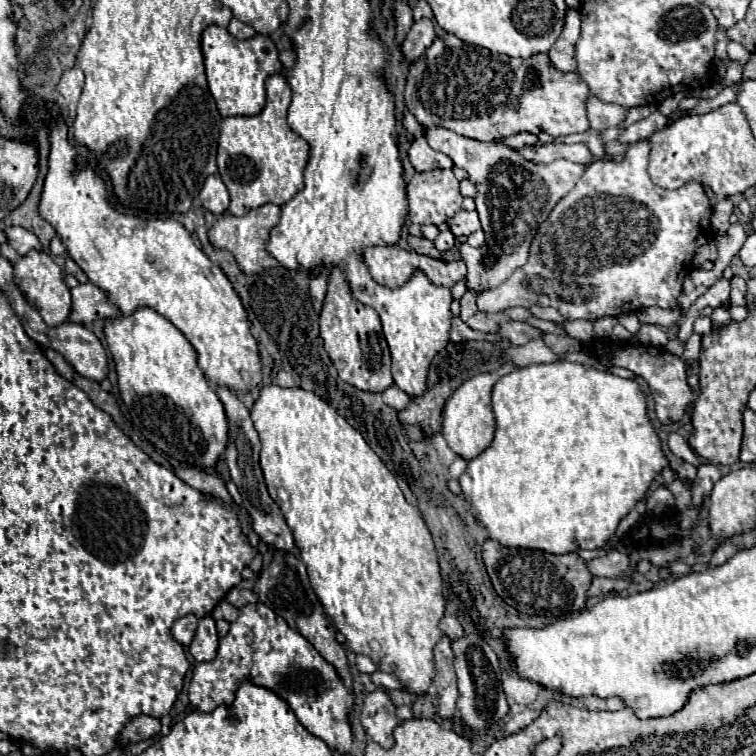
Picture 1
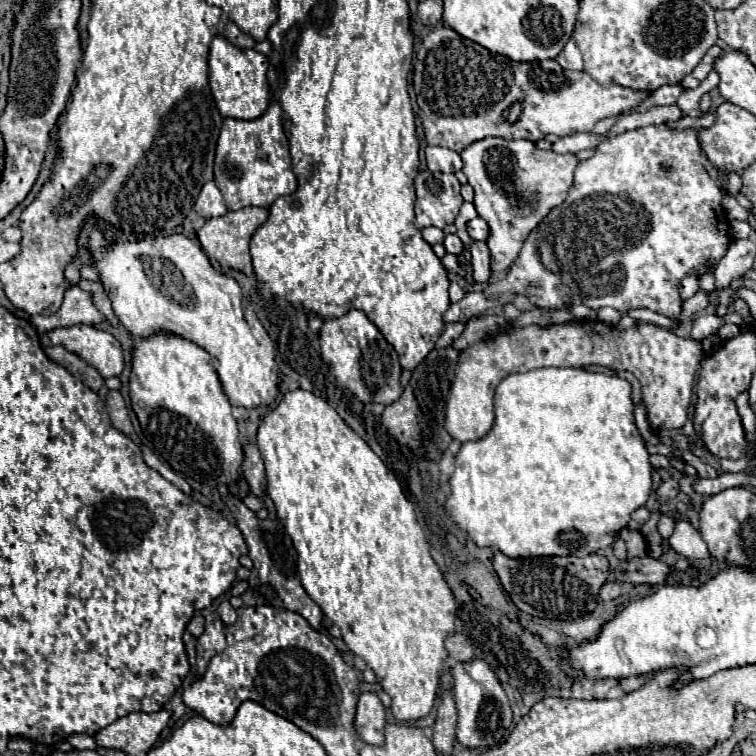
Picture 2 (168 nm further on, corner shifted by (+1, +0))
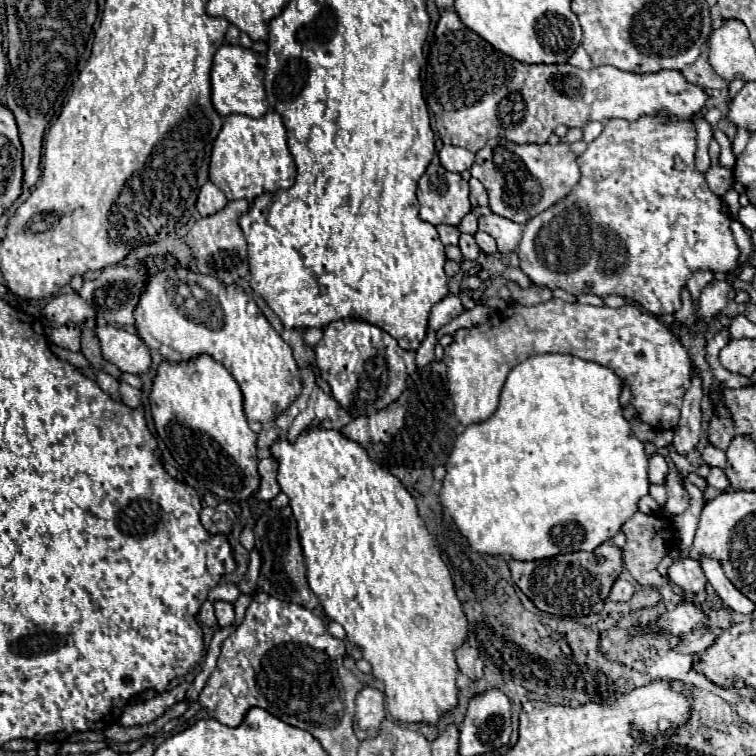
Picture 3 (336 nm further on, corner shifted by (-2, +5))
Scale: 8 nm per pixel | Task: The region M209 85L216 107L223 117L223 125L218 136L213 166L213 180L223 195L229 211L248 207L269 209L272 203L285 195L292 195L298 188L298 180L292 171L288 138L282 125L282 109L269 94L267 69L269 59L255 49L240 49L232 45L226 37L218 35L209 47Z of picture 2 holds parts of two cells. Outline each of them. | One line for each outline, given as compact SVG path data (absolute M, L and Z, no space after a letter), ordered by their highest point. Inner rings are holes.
M218 35L209 47L209 85L218 112L223 118L252 120L261 117L272 98L267 83L269 59L255 49L240 49Z
M271 100L261 117L252 120L223 118L223 125L218 136L213 166L213 180L223 195L229 211L248 207L269 209L272 203L285 195L292 195L298 188L298 180L292 171L288 138L282 125L282 109L277 101Z

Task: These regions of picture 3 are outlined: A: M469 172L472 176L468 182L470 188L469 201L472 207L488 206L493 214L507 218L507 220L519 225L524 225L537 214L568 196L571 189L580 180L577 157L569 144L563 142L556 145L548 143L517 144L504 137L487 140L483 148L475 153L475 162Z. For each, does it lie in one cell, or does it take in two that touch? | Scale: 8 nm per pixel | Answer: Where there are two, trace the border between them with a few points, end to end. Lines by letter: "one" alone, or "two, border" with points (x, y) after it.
A: two, border (471, 177), (474, 177), (486, 191), (488, 205)

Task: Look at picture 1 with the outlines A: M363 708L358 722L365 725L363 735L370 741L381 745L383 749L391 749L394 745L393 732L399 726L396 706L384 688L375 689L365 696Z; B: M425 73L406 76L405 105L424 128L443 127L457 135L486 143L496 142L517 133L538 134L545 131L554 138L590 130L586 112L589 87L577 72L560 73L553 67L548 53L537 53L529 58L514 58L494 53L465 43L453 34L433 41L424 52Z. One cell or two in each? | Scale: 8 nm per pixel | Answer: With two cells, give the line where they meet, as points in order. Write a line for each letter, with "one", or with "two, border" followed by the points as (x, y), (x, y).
A: one
B: one

